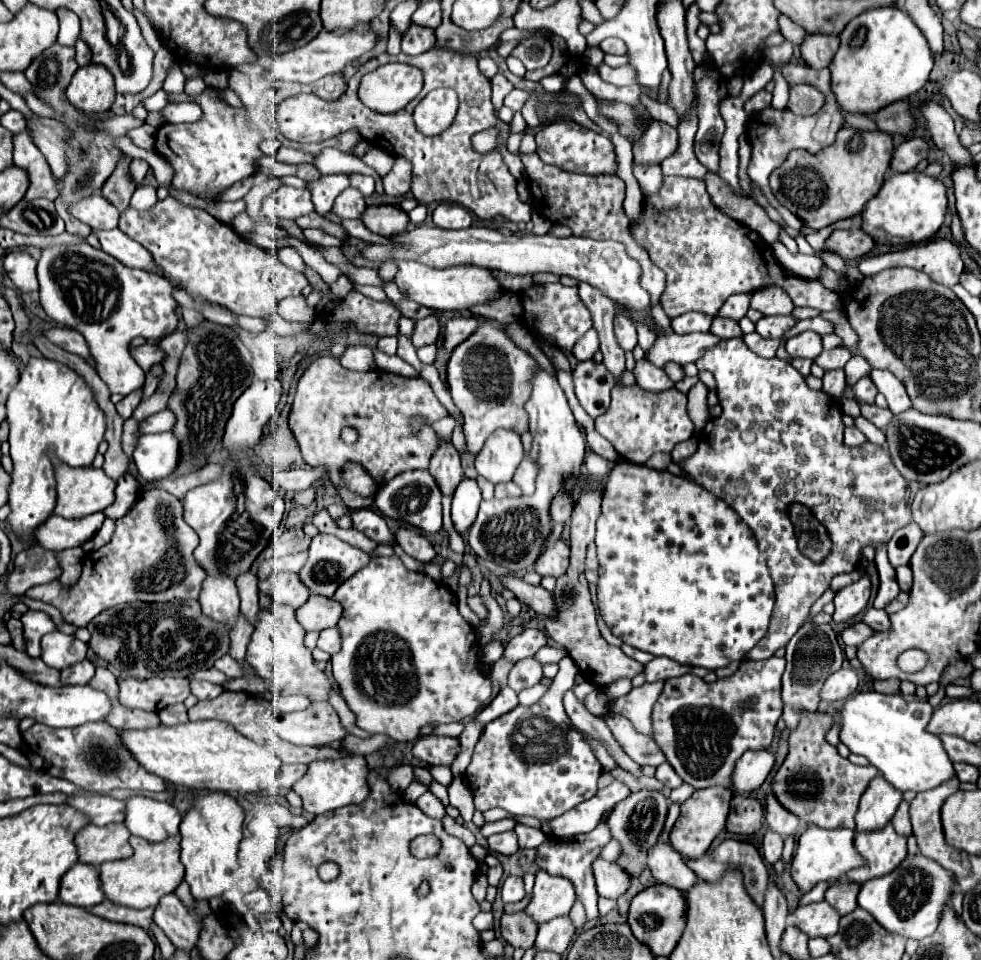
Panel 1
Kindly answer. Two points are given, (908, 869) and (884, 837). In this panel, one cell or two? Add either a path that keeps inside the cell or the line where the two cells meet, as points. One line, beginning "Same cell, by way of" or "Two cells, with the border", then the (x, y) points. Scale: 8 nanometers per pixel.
Two cells, with the border (861, 885), (867, 880), (872, 880), (874, 877), (884, 876), (886, 873), (892, 872), (908, 854)

